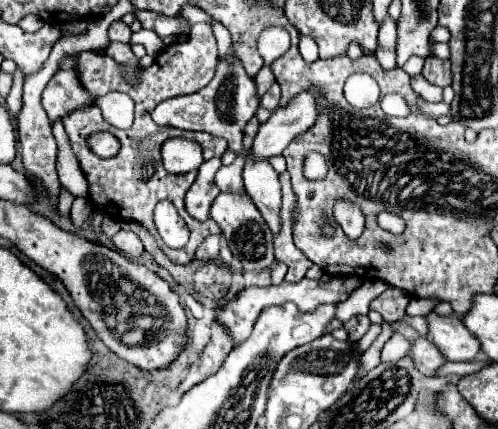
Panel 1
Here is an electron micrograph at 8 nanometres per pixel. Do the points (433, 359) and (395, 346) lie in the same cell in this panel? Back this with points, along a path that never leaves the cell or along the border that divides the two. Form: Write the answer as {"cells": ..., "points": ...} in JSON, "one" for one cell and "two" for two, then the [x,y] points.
{"cells":"two","points":[[407,356],[407,354],[409,353],[409,346],[411,346],[411,342]]}

